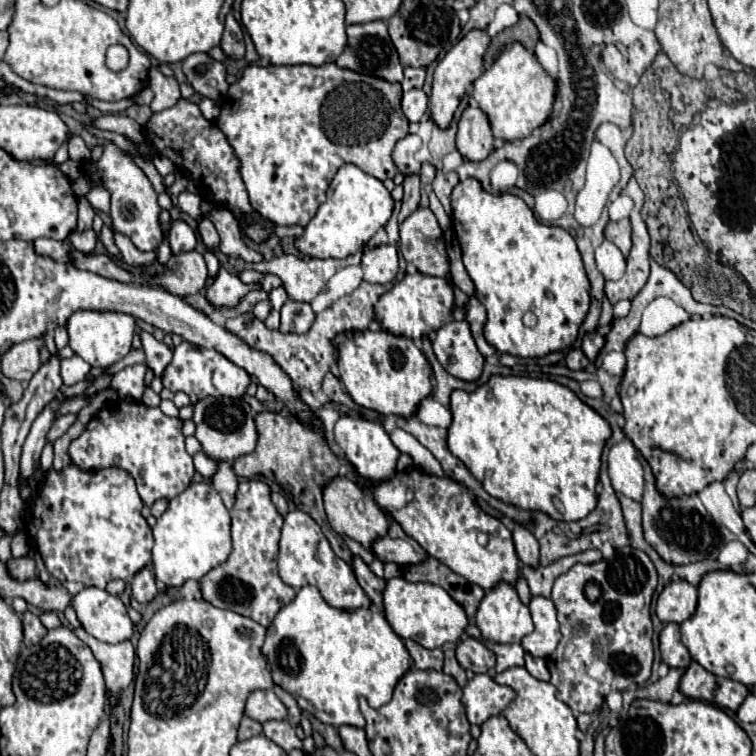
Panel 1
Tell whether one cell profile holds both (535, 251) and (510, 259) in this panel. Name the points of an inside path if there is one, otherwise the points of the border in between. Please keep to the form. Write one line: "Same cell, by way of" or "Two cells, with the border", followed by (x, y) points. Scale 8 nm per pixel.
Same cell, by way of (523, 250)

